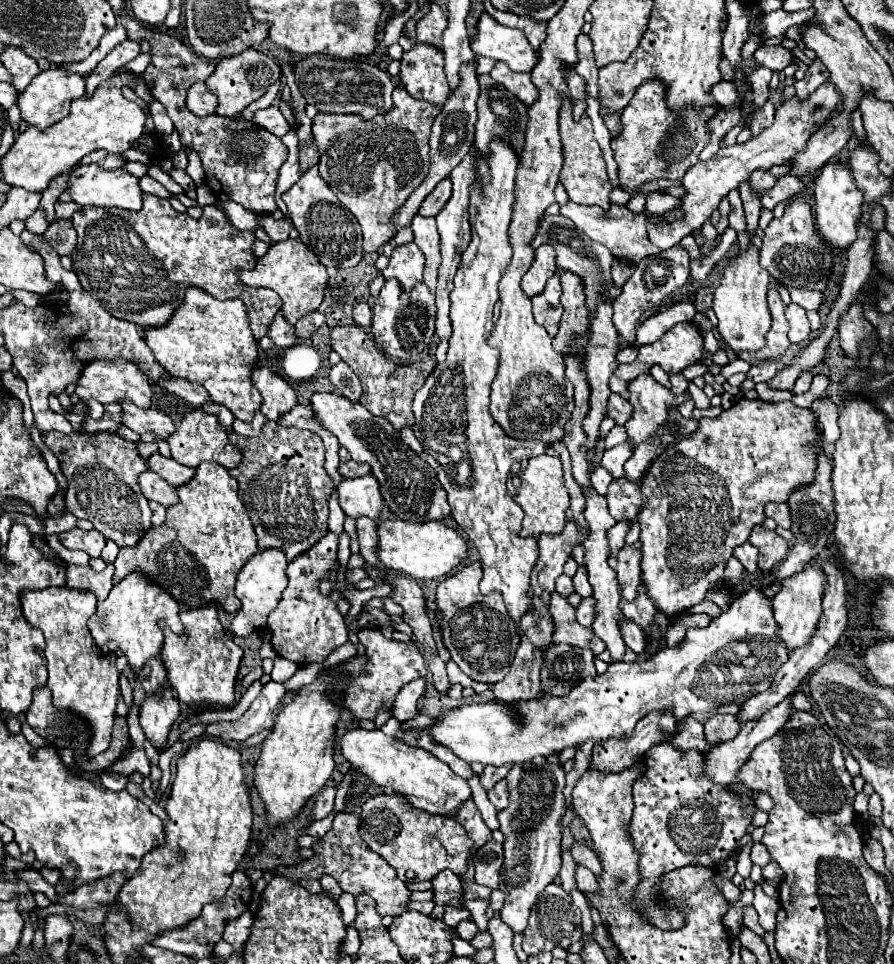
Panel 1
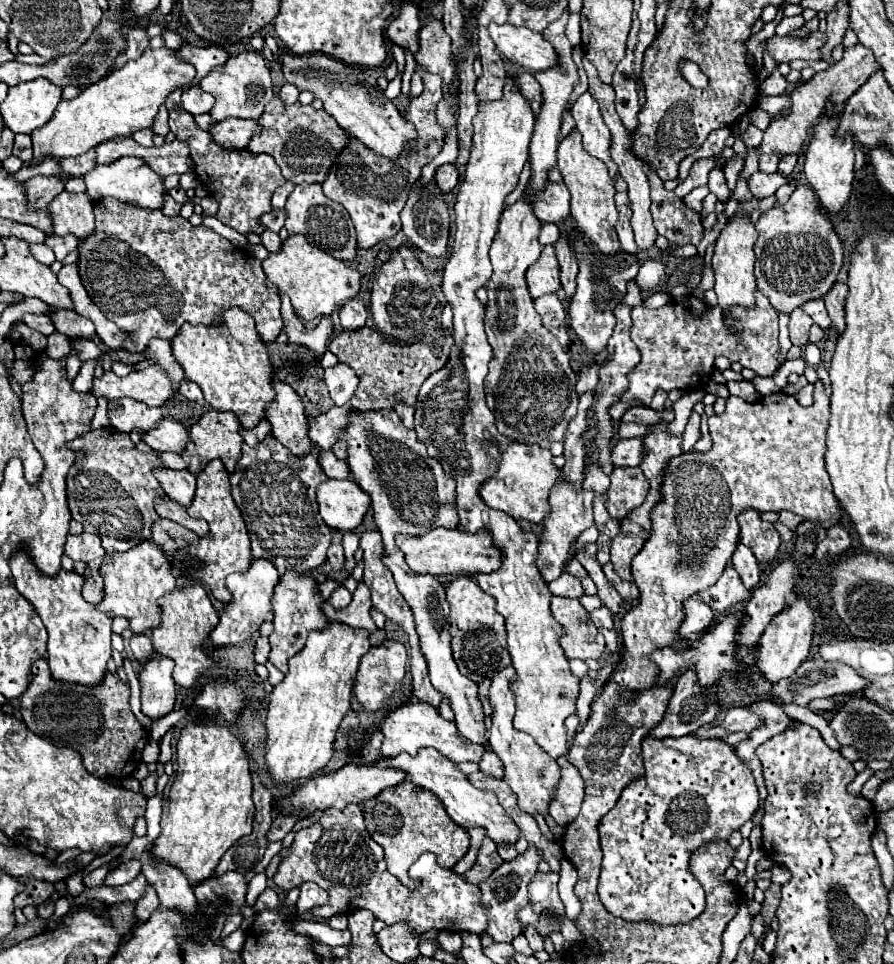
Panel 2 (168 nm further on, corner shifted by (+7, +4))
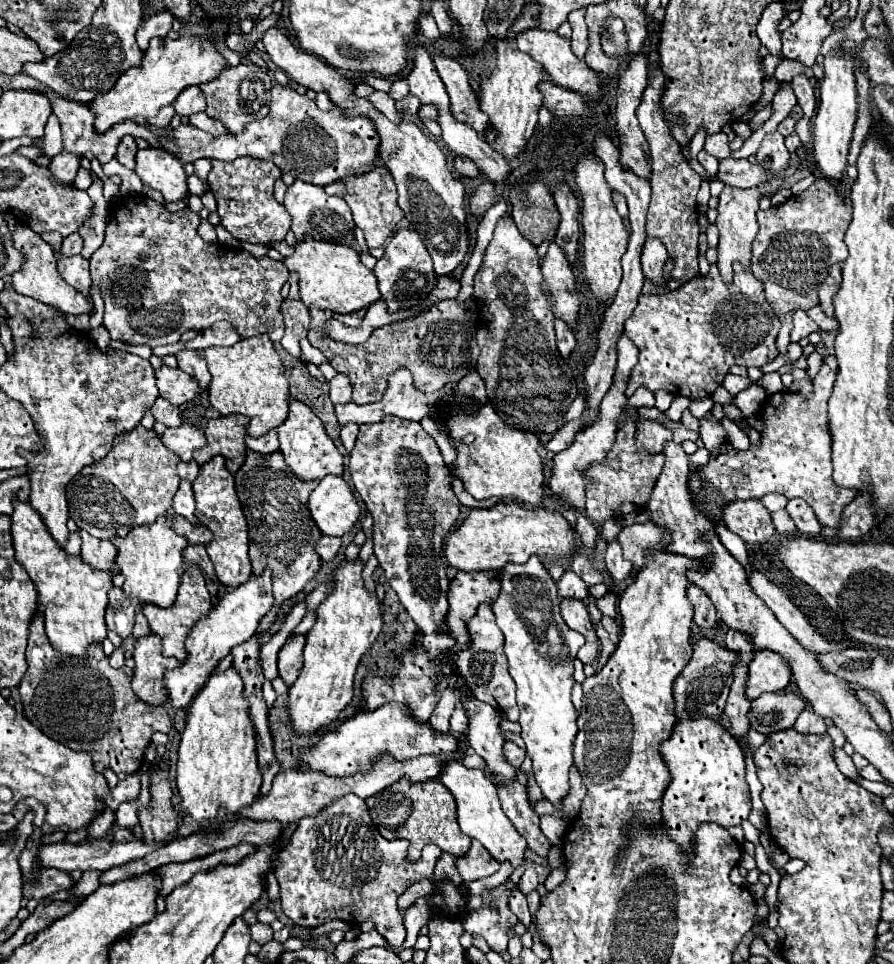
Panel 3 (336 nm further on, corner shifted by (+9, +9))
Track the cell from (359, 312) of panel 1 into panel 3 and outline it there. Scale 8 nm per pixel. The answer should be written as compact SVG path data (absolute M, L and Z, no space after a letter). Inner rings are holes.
M355 310L351 314L333 314L333 318L343 322L345 326L359 326L363 322L363 314L365 314L365 310Z

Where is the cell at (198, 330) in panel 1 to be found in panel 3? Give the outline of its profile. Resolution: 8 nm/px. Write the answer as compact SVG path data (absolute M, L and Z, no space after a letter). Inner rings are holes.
M257 334L253 338L241 338L235 346L211 346L199 350L207 362L211 382L209 382L209 402L223 416L243 414L249 418L247 430L251 436L259 438L269 430L277 428L289 414L289 382L283 374L283 364L273 348L267 334Z

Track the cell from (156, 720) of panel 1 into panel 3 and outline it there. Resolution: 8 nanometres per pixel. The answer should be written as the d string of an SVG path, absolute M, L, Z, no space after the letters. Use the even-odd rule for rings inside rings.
M149 634L135 642L135 674L133 690L149 706L163 706L167 698L165 690L165 656L161 654L161 638Z

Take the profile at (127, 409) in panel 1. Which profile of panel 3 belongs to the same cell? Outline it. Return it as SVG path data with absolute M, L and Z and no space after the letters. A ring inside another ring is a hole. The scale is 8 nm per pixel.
M181 424L177 428L167 428L161 436L161 442L171 452L175 452L183 462L189 462L193 450L205 446L205 436L199 428L189 426L189 424Z

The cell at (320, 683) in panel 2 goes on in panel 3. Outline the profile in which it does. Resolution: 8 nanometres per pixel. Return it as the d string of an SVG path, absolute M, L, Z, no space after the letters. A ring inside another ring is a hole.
M343 560L335 568L335 590L319 604L317 620L307 632L303 666L287 696L287 714L297 738L315 736L321 728L327 728L331 722L335 722L337 716L345 710L345 706L353 698L353 676L357 664L381 632L381 608L377 596L365 592L361 570L361 560Z

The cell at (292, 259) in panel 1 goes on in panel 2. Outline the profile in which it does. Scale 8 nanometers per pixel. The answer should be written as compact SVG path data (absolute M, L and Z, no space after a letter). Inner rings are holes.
M291 235L279 253L271 253L263 261L267 283L279 287L281 295L289 295L299 319L311 321L319 315L331 315L345 301L355 299L361 291L361 273L341 259L333 259L319 247L307 243L303 235Z

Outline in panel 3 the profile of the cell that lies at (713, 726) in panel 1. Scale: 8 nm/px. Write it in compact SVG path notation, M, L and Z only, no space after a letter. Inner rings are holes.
M793 692L763 694L759 700L751 702L747 718L751 718L753 730L761 734L771 734L791 728L805 706L805 700Z

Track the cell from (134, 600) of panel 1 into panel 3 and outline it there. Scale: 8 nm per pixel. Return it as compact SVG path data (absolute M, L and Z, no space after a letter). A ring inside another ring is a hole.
M159 516L151 526L139 526L125 538L115 538L111 542L117 548L115 564L125 576L125 584L121 586L125 596L137 598L141 604L155 604L159 608L171 606L179 588L179 568L183 566L181 550L187 546L187 538L175 534L175 530L167 526L167 516Z

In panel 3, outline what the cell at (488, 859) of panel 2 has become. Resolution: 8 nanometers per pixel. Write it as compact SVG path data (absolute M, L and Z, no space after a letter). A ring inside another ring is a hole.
M473 842L469 852L457 858L455 864L465 884L479 878L487 878L499 870L499 862L495 862L495 858L491 858L491 854L487 854L487 850L479 846L479 842Z

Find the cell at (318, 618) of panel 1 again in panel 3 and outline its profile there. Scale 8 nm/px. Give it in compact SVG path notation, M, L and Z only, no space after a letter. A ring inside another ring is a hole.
M289 634L283 648L279 650L279 676L287 682L287 686L291 686L291 682L295 682L297 678L297 672L301 668L303 646L305 646L303 634Z

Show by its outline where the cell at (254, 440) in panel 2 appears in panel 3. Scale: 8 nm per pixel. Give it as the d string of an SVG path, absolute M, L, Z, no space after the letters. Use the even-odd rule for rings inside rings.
M271 430L271 432L267 432L267 434L259 436L259 438L247 436L245 444L247 444L247 448L251 448L251 450L255 450L259 454L271 454L271 452L279 450L279 440L277 440L277 432L275 430Z

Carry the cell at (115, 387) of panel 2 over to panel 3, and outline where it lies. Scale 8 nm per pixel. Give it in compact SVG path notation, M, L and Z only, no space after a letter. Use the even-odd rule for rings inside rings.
M161 366L159 370L155 370L155 376L157 376L159 396L167 398L175 406L193 400L195 396L201 394L197 382L189 374L183 374L183 370L179 368Z

